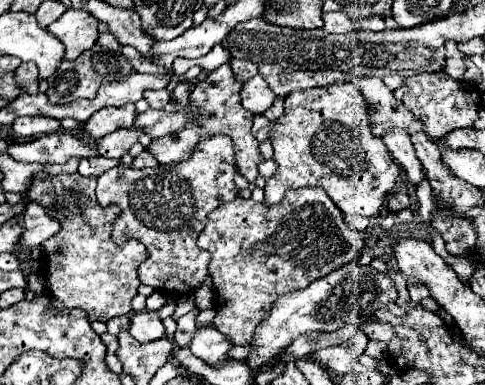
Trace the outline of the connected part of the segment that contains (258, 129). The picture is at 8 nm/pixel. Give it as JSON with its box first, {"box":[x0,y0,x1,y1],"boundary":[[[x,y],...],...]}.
{"box":[253,115,273,143],"boundary":[[[255,115],[253,117],[253,137],[263,143],[263,141],[269,141],[271,137],[271,127],[273,127],[273,121],[269,121],[267,117],[263,115]]]}

